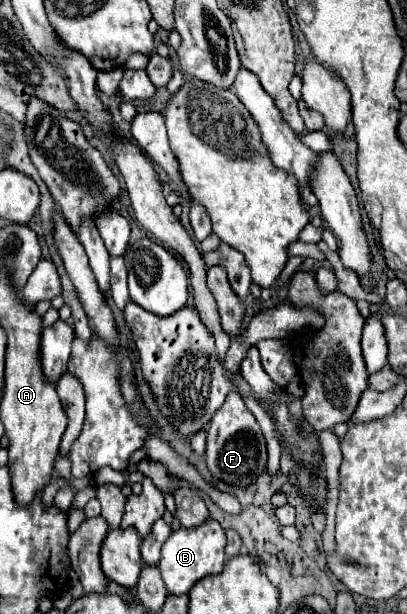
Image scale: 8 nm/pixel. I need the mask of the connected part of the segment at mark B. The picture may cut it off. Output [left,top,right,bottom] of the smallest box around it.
[158,520,226,596]

